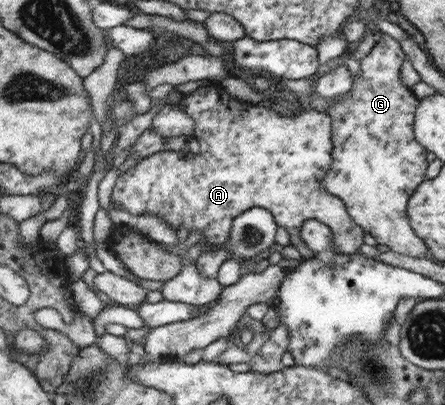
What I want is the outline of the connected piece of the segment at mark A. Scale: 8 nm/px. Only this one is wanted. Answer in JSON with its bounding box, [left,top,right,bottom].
[113,83,365,260]

